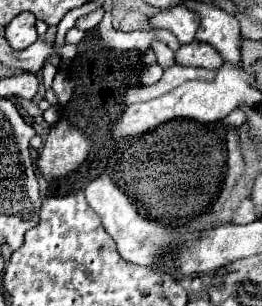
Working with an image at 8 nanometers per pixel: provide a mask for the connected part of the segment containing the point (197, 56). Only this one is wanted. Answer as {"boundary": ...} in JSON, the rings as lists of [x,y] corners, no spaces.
{"boundary":[[[193,41],[189,45],[181,45],[175,53],[175,61],[179,65],[187,65],[187,67],[205,67],[205,69],[219,69],[223,65],[221,55],[215,53],[215,49],[211,45]]]}

